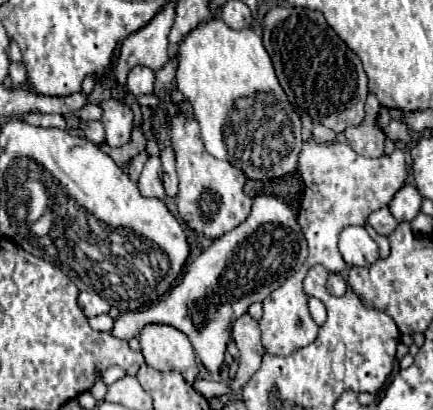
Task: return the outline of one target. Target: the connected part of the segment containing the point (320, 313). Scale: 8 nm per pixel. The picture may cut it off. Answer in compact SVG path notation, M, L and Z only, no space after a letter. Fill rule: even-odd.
M314 297L309 298L308 304L309 311L313 320L315 320L315 323L318 326L321 326L326 321L327 318L326 308L324 304Z

